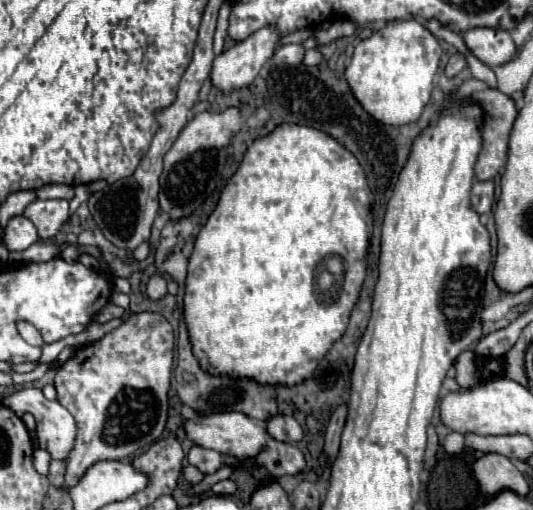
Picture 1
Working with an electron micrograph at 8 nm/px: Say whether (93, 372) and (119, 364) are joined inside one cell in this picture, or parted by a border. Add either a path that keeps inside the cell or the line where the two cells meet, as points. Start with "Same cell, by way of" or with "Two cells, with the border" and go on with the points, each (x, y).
Same cell, by way of (97, 379)

